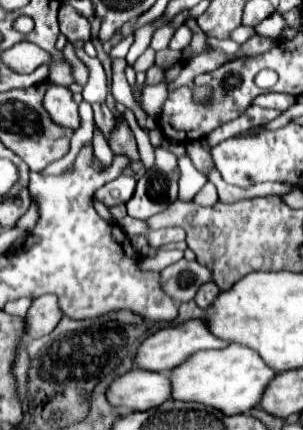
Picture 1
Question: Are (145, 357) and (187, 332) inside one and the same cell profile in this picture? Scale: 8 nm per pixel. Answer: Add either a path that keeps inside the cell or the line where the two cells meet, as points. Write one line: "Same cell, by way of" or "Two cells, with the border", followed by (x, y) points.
Same cell, by way of (171, 348)

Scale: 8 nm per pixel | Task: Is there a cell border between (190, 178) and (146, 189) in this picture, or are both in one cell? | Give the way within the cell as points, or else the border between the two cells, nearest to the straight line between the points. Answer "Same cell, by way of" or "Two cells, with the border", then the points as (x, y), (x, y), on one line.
Two cells, with the border (178, 160), (178, 166), (181, 173), (181, 177), (178, 182), (179, 197), (181, 199)

